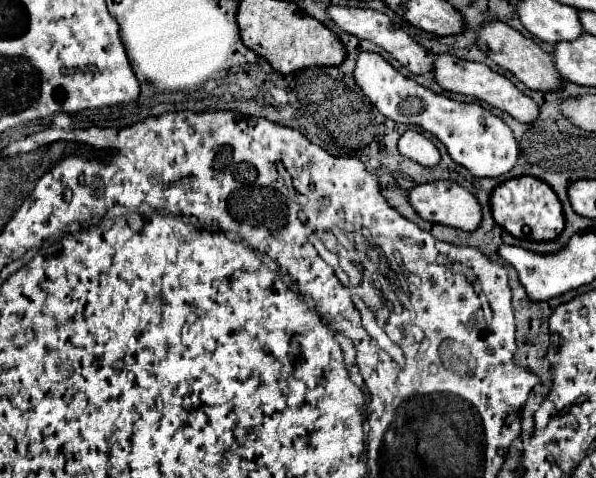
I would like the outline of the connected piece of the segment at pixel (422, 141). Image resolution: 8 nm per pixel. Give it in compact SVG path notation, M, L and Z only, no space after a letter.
M407 130L399 138L399 152L419 162L421 166L437 166L437 162L441 160L437 146L429 138L425 138L421 132L415 132L415 130Z

